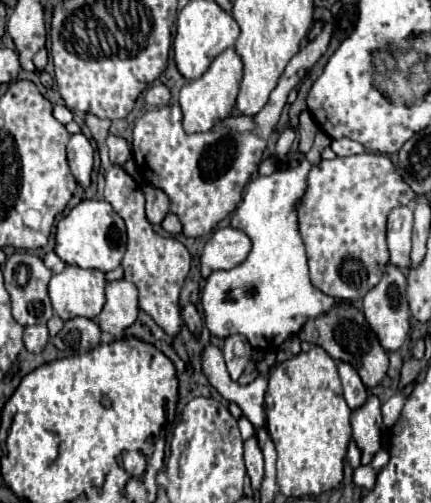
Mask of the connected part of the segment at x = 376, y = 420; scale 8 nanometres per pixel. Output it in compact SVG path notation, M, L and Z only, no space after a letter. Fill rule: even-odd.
M369 395L361 409L351 415L353 439L363 451L361 463L369 463L375 451L381 447L381 401L377 395Z

